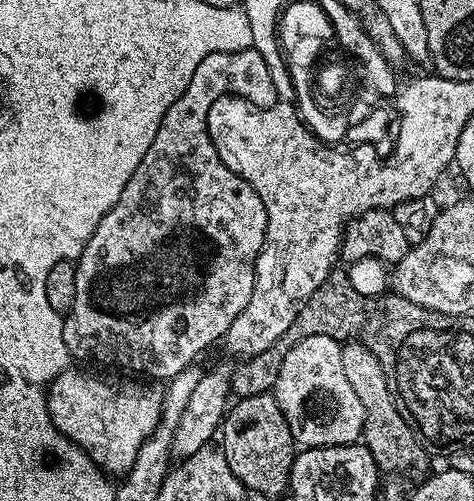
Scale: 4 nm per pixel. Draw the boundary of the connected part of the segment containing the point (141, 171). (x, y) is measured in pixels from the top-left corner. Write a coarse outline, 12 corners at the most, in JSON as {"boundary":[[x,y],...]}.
{"boundary":[[202,58],[75,261],[69,357],[167,382],[250,302],[266,206],[210,106]]}

